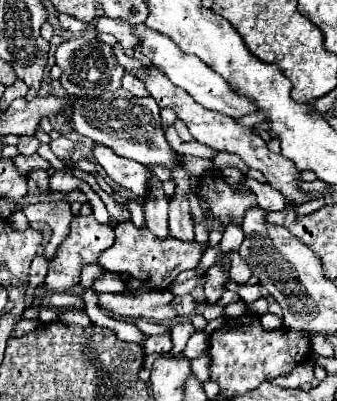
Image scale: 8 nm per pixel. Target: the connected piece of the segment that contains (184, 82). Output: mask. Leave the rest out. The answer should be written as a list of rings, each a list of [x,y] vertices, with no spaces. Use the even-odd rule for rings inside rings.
[[[144,24],[134,26],[134,30],[136,30],[136,34],[142,40],[142,44],[140,44],[142,54],[148,56],[148,60],[156,68],[160,68],[176,86],[184,88],[198,104],[202,104],[208,110],[224,112],[224,114],[228,114],[232,118],[240,118],[240,116],[246,116],[246,114],[256,112],[256,106],[254,106],[254,102],[250,102],[250,98],[240,96],[240,94],[234,94],[234,90],[230,88],[230,84],[226,84],[220,74],[216,74],[212,68],[208,68],[204,62],[200,62],[200,58],[194,58],[190,54],[184,54],[170,38],[166,38],[162,34],[156,34],[154,30],[150,30]]]

